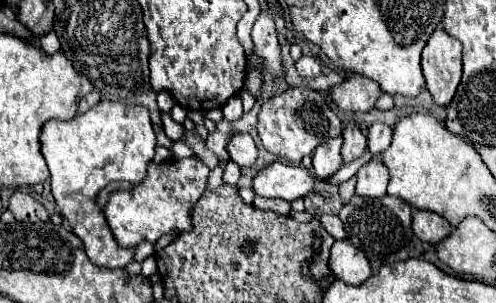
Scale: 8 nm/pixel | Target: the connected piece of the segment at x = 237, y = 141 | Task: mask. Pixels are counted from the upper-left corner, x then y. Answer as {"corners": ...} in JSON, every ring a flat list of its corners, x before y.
{"corners":[[244,132,234,134,228,140,226,150,228,150,232,162,236,162,240,168,252,166,256,162,256,156,258,156,258,150,256,150,256,144,254,144,252,136,250,134,244,134]]}

